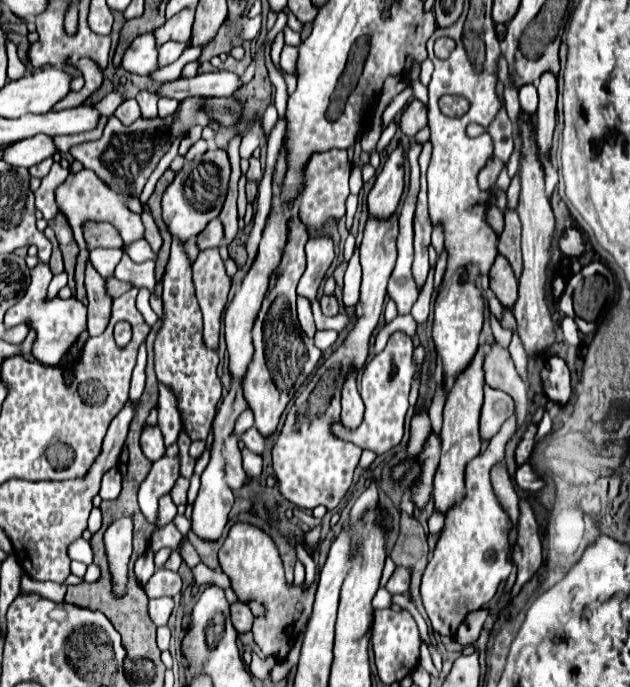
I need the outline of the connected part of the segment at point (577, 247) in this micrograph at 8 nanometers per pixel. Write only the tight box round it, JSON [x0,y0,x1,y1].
[559,228,585,256]

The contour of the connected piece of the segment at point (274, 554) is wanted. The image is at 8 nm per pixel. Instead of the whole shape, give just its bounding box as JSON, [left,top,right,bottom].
[219,524,317,662]

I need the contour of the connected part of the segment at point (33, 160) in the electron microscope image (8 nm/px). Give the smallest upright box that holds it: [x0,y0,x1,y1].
[1,136,57,168]

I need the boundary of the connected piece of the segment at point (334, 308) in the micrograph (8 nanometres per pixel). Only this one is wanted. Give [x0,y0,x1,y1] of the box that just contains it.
[319,296,339,316]

